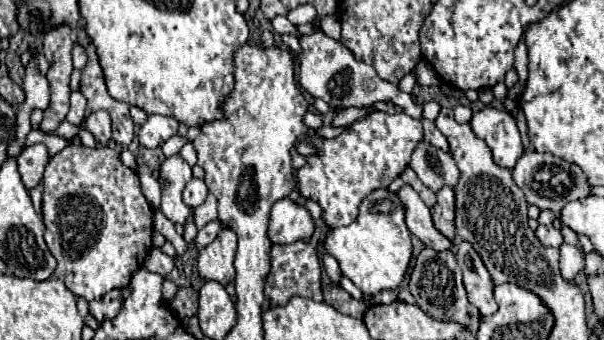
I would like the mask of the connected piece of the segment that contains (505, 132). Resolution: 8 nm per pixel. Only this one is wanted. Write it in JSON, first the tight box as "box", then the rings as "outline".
{"box":[471,105,525,169],"outline":[[[491,105],[483,107],[481,111],[473,113],[471,129],[491,147],[493,159],[499,167],[513,169],[525,151],[517,123],[505,109],[495,109]]]}

